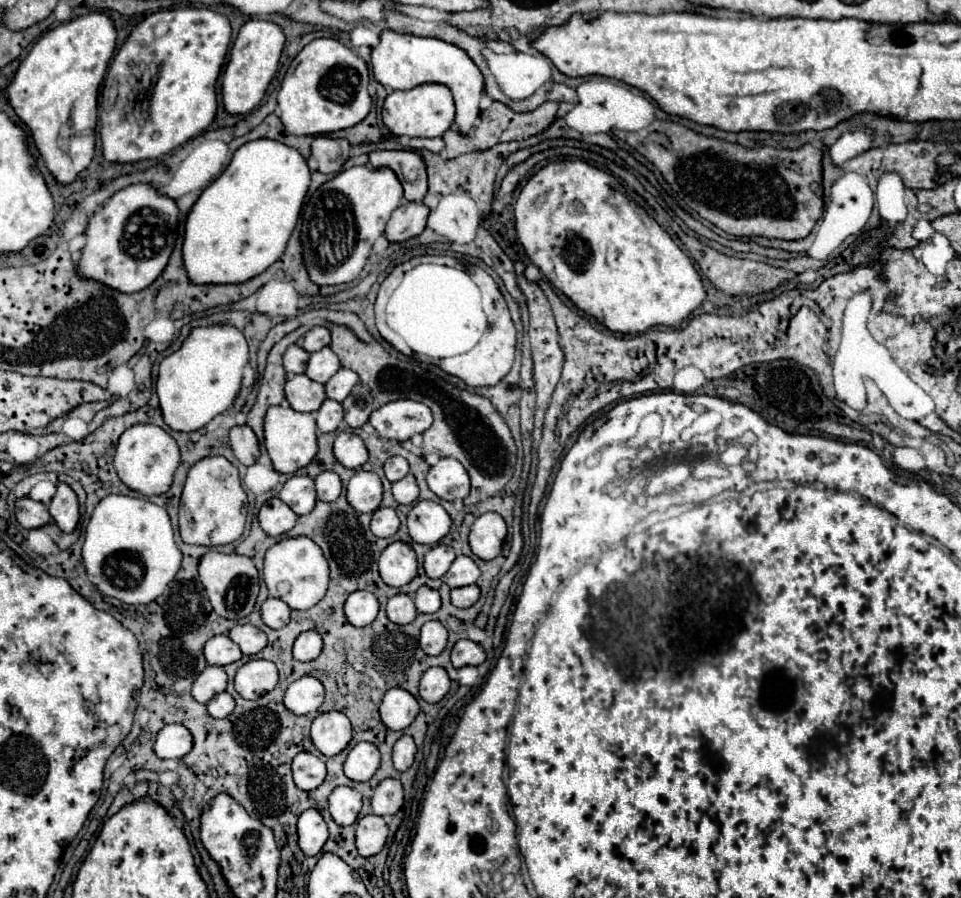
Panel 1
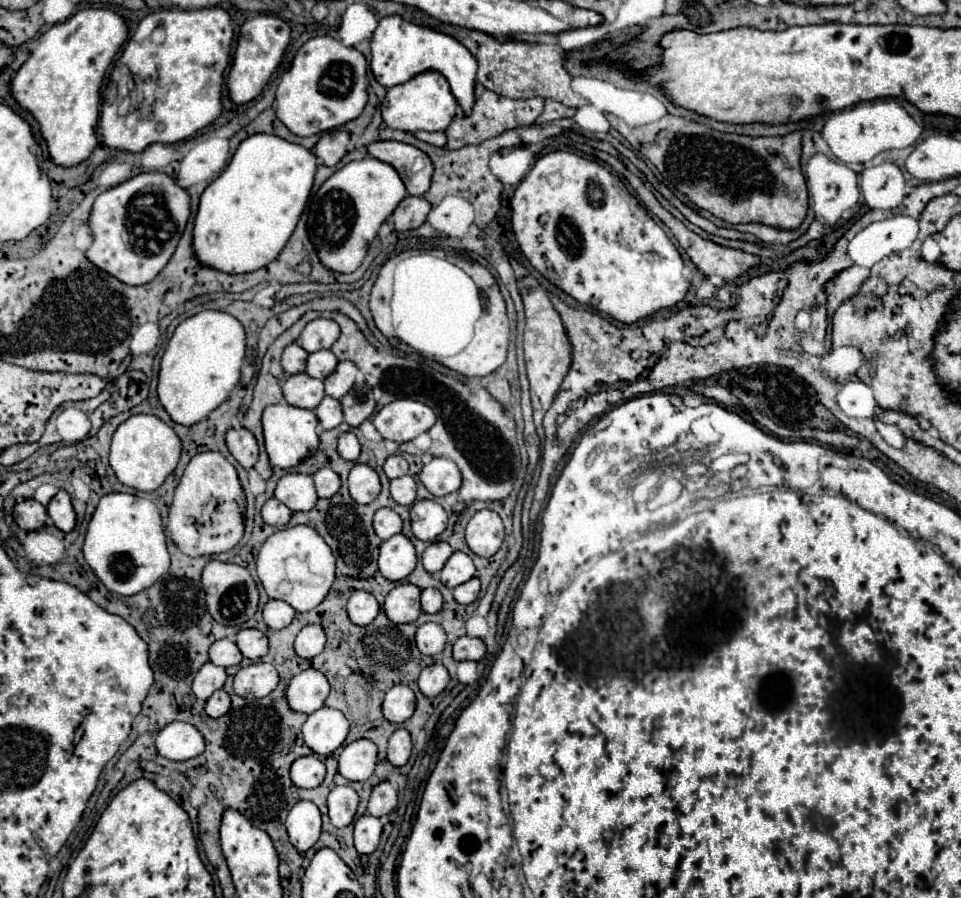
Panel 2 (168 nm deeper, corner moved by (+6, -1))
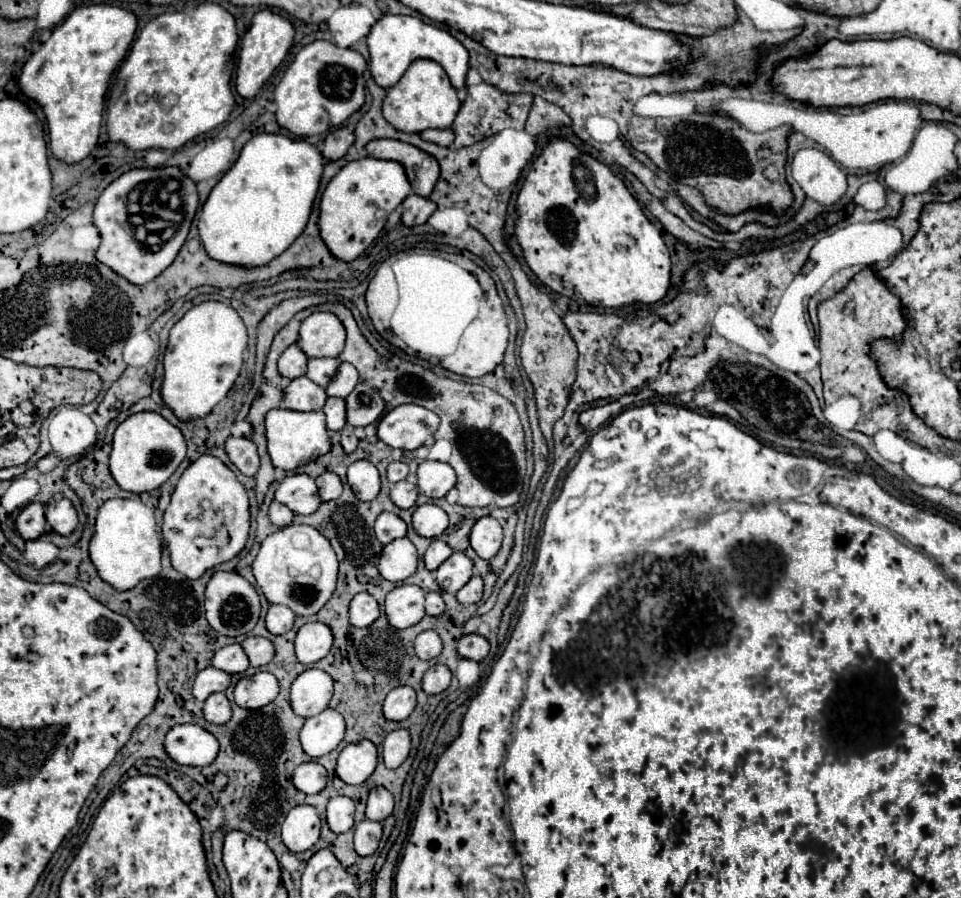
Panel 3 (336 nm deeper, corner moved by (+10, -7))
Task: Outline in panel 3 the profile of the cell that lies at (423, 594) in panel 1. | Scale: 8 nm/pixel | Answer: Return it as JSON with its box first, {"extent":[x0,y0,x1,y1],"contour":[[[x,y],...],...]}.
{"extent":[425,593,445,617],"contour":[[[427,593],[425,611],[427,611],[427,615],[433,615],[433,617],[441,615],[441,613],[445,611],[445,601],[443,601],[443,597],[441,597],[439,593]]]}

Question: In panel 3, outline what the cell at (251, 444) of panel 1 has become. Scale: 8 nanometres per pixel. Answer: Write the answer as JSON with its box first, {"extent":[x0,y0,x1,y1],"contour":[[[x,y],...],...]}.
{"extent":[225,437,259,477],"contour":[[[229,437],[225,443],[225,451],[231,459],[231,463],[245,473],[247,477],[253,477],[259,469],[259,455],[257,455],[257,447],[251,439],[247,437]]]}

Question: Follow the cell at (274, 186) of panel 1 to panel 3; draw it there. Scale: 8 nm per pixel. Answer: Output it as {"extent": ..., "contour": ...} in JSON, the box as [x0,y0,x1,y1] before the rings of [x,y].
{"extent":[199,133,325,267],"contour":[[[273,133],[253,135],[241,149],[235,165],[213,187],[201,209],[199,235],[209,257],[231,265],[261,267],[267,265],[273,257],[281,255],[303,233],[309,221],[313,201],[319,191],[323,165],[325,159],[321,157],[321,151],[309,141],[295,141],[291,137]]]}

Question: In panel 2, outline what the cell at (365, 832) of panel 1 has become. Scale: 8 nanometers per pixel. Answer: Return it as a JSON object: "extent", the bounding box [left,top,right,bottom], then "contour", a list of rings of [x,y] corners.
{"extent":[355,815,383,855],"contour":[[[363,815],[355,821],[355,849],[361,855],[369,855],[377,849],[383,825],[373,815]]]}

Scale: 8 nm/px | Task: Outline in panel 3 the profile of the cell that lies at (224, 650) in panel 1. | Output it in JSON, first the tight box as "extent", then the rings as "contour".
{"extent":[211,643,249,673],"contour":[[[233,643],[233,645],[219,649],[215,653],[211,665],[215,669],[221,669],[221,671],[227,671],[227,673],[243,673],[249,667],[249,659],[245,657],[243,647],[239,643]]]}

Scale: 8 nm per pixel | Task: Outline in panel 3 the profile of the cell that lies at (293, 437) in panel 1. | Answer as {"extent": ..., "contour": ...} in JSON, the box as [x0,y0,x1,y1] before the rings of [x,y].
{"extent":[265,409,331,471],"contour":[[[273,409],[265,417],[267,427],[267,445],[269,455],[275,467],[285,471],[295,471],[301,465],[307,465],[309,461],[315,461],[317,457],[329,453],[331,449],[331,437],[325,429],[325,413],[301,413],[301,411],[289,411],[289,409]]]}

